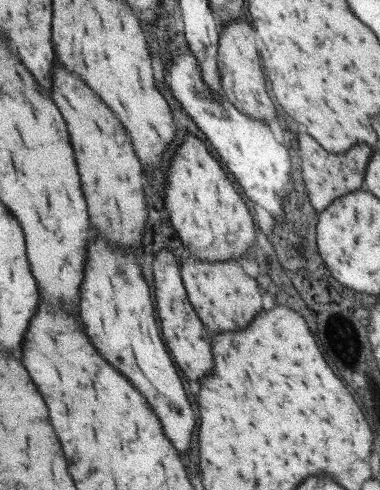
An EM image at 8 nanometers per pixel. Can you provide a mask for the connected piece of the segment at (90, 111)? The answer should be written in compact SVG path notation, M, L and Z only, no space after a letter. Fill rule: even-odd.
M56 58L52 67L52 99L60 110L66 122L70 143L72 144L76 163L78 166L81 188L87 203L90 226L94 232L104 236L110 242L122 244L122 248L137 248L138 242L143 238L145 224L148 218L147 205L145 204L145 177L142 164L134 151L131 137L117 120L112 110L108 108L101 97L89 88L72 72L67 72Z

